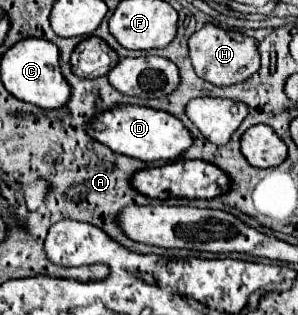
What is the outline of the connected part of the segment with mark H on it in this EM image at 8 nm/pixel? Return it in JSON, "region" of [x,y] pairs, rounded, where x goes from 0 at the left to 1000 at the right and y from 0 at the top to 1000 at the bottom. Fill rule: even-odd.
{"region":[[[688,76],[634,121],[634,178],[661,241],[721,273],[782,273],[842,248],[869,222],[862,133],[815,102],[748,95],[721,76]]]}

